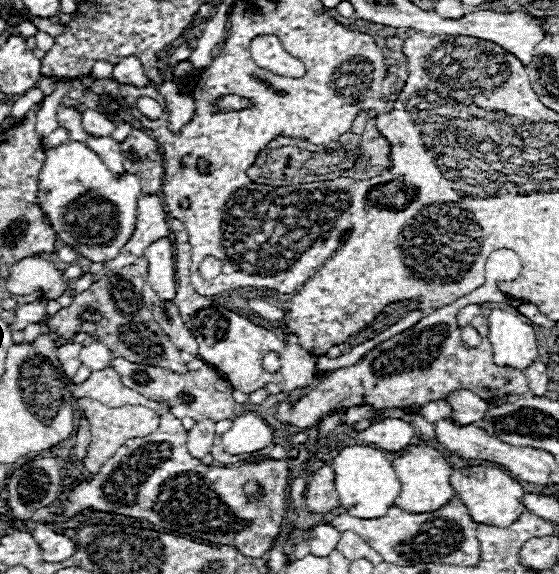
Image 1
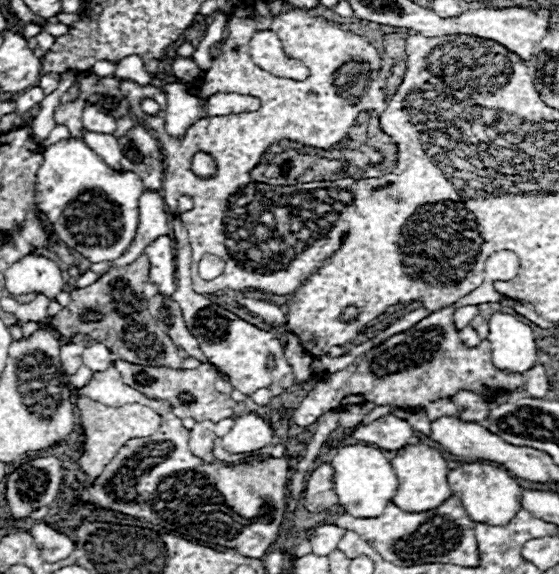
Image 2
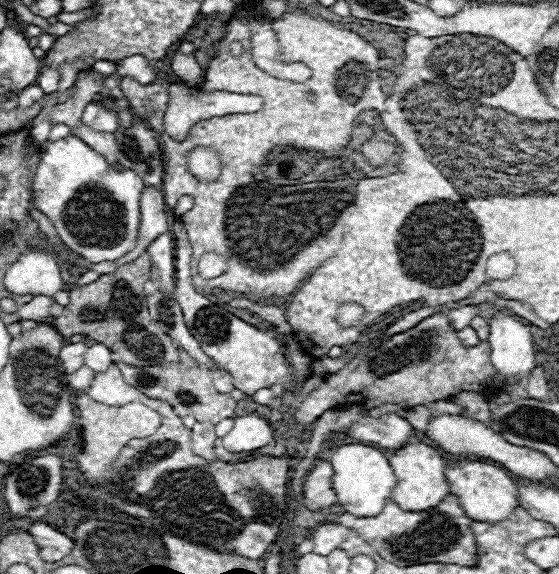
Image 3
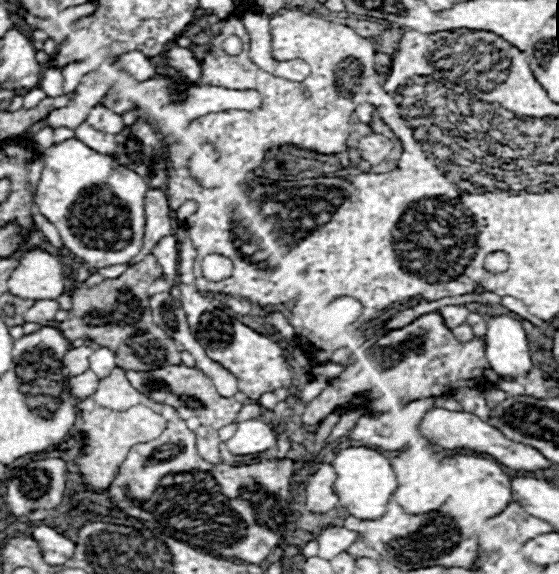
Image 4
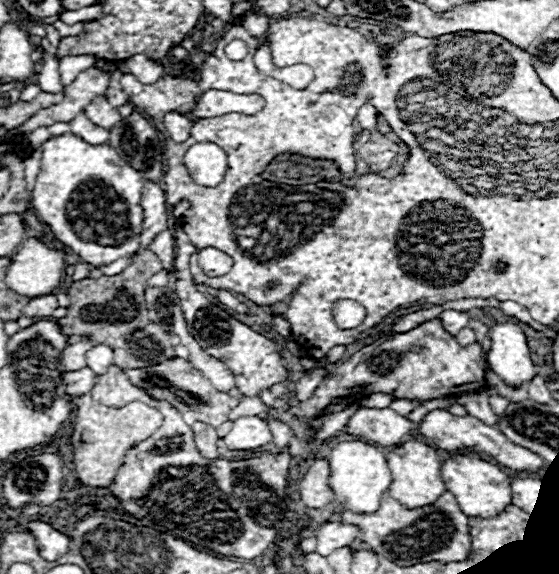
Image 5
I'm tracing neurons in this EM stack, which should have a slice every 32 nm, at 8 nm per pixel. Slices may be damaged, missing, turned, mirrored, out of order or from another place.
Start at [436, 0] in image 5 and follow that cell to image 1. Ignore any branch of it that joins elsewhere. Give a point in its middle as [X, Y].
[448, 8]

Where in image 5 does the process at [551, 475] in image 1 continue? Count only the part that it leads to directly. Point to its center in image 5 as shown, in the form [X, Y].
[452, 434]

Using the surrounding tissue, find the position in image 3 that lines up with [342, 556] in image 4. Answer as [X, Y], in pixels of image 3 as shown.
[339, 552]

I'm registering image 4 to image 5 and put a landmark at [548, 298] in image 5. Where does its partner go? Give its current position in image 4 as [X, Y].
[545, 294]

